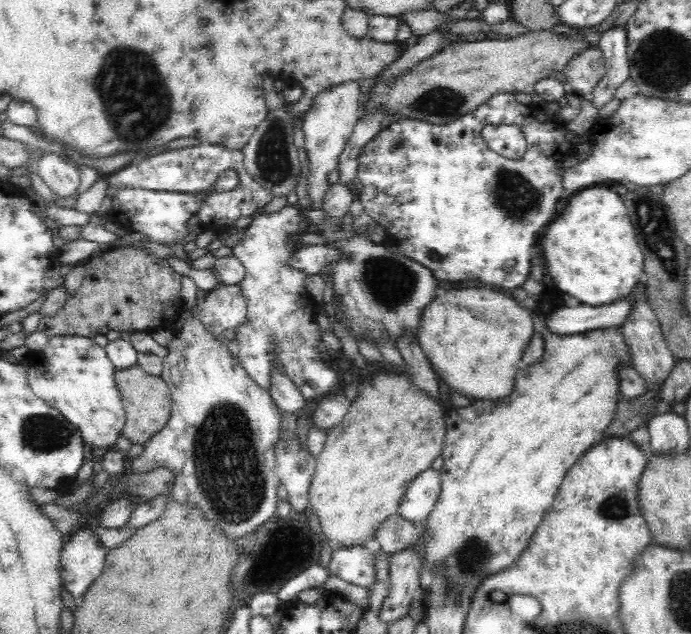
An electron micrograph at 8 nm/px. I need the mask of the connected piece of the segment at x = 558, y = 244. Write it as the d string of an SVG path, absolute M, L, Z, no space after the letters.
M606 184L592 186L572 194L560 208L564 212L558 212L560 216L546 226L546 232L540 236L544 246L544 266L560 295L569 294L588 306L602 306L628 297L636 282L644 278L643 250L637 241L635 228L630 224L626 205L622 196L604 186Z

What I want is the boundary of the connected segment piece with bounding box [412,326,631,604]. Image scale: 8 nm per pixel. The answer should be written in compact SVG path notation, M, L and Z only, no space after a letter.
M621 327L600 328L590 332L576 333L570 335L559 335L548 333L544 336L544 352L538 362L520 367L515 376L515 384L512 392L504 398L492 400L474 400L469 406L455 407L446 411L445 444L442 450L444 466L439 470L441 475L441 493L439 500L433 507L432 512L424 522L424 532L418 542L412 547L417 551L417 556L424 562L424 568L432 574L436 566L442 566L442 576L446 582L446 590L450 596L454 596L460 602L470 602L476 594L476 590L494 574L500 573L504 568L512 566L520 554L527 549L532 534L536 532L538 525L544 518L544 513L556 498L557 490L560 488L564 476L572 469L579 458L591 450L596 444L604 439L604 431L612 422L617 410L617 402L620 399L619 384L617 384L617 370L624 361L631 361L627 356L627 346L624 344Z

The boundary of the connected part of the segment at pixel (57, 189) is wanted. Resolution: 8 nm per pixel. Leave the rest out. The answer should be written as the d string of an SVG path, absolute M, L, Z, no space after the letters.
M44 153L39 160L38 174L49 186L51 192L58 194L62 200L76 198L80 184L78 169L68 164L65 157L54 153Z

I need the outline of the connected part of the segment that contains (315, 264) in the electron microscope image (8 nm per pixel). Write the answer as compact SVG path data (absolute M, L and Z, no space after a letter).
M315 244L302 247L299 251L296 251L287 260L287 266L302 270L306 274L319 274L324 265L345 257L339 248L336 250L332 246L326 246L326 244Z

